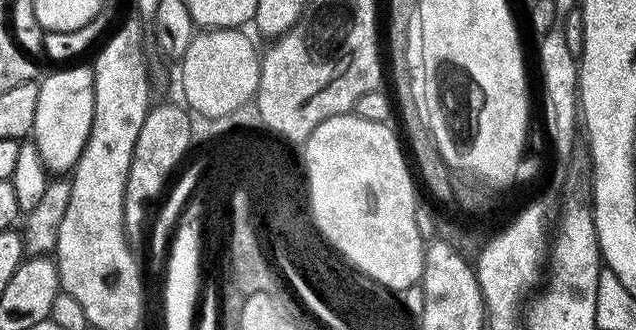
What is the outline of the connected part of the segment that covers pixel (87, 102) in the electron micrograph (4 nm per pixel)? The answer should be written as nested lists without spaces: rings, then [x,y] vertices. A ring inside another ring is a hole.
[[[80,64],[53,69],[56,71],[46,75],[44,82],[39,83],[38,109],[34,112],[30,138],[35,143],[44,165],[52,172],[68,172],[75,167],[80,159],[82,148],[90,136],[90,128],[94,120],[92,66],[76,65]]]

